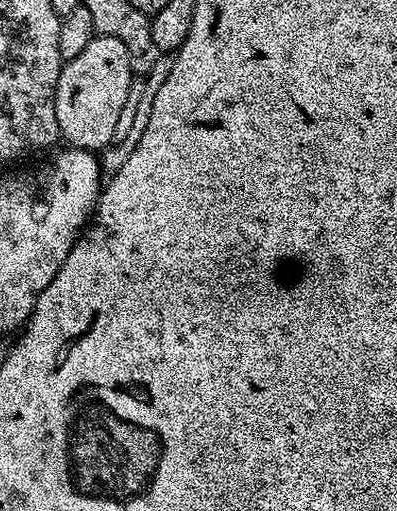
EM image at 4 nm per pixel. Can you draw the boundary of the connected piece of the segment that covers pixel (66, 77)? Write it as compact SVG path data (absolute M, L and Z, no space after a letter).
M96 35L77 54L77 58L66 61L63 69L59 71L57 78L57 94L55 95L55 105L57 106L57 126L60 137L72 148L84 148L86 152L98 153L116 139L117 121L121 118L121 109L125 107L125 98L129 98L131 81L131 60L133 53L125 46L125 42L117 38Z

